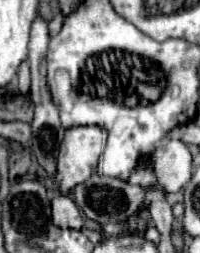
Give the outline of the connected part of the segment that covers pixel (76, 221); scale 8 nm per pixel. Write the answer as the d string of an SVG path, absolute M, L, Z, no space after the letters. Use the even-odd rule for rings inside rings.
M63 194L55 196L55 200L51 200L51 210L53 210L53 224L55 226L81 230L81 226L83 226L81 210L71 200L71 196L63 196Z

